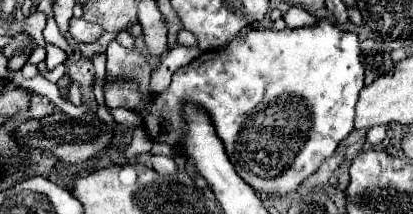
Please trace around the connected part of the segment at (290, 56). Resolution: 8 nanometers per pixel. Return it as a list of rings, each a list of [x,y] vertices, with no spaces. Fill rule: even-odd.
[[[321,18],[321,20],[317,22],[317,26],[305,26],[305,28],[293,28],[293,30],[291,30],[291,28],[285,28],[285,30],[281,30],[281,32],[275,32],[275,30],[253,30],[253,32],[247,34],[247,40],[235,38],[235,40],[229,42],[227,46],[223,46],[223,48],[219,48],[219,50],[203,52],[203,54],[201,54],[199,58],[195,58],[191,64],[179,68],[179,70],[175,72],[175,78],[173,78],[169,90],[163,92],[161,96],[155,96],[155,100],[149,100],[149,102],[143,100],[143,96],[141,96],[139,90],[137,90],[137,84],[133,84],[133,82],[127,82],[127,84],[117,82],[117,84],[105,84],[105,104],[107,104],[109,108],[127,108],[128,110],[139,112],[139,114],[143,116],[144,129],[149,139],[153,142],[166,143],[171,148],[175,148],[175,150],[183,150],[183,132],[181,132],[181,130],[183,130],[183,122],[181,122],[181,106],[183,106],[183,102],[185,102],[185,100],[191,100],[191,102],[203,106],[203,108],[211,114],[213,124],[215,124],[215,130],[217,130],[219,138],[223,140],[225,150],[227,150],[227,154],[229,154],[229,158],[231,158],[231,162],[233,162],[237,174],[239,174],[253,190],[281,196],[281,194],[287,194],[287,192],[299,188],[299,184],[301,184],[305,178],[309,178],[313,172],[317,172],[317,168],[321,166],[321,162],[323,162],[325,158],[329,158],[329,156],[337,150],[339,142],[353,130],[355,104],[357,104],[359,90],[363,88],[363,64],[361,64],[361,58],[359,58],[359,56],[361,56],[361,52],[359,52],[357,34],[355,34],[355,32],[341,30],[337,24],[329,22],[327,18]],[[285,150],[291,154],[291,160],[279,162],[281,156],[287,154]]]

